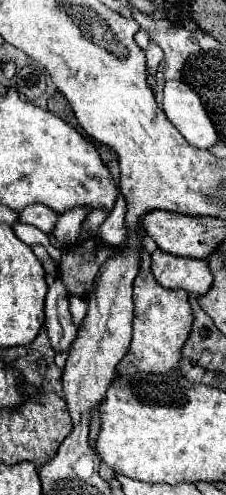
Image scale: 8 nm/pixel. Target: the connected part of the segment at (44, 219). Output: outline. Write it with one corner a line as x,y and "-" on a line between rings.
30,205
20,213
20,223
28,223
38,227
44,233
54,231
56,223
58,223
60,213
56,213
54,209
46,207
46,205

